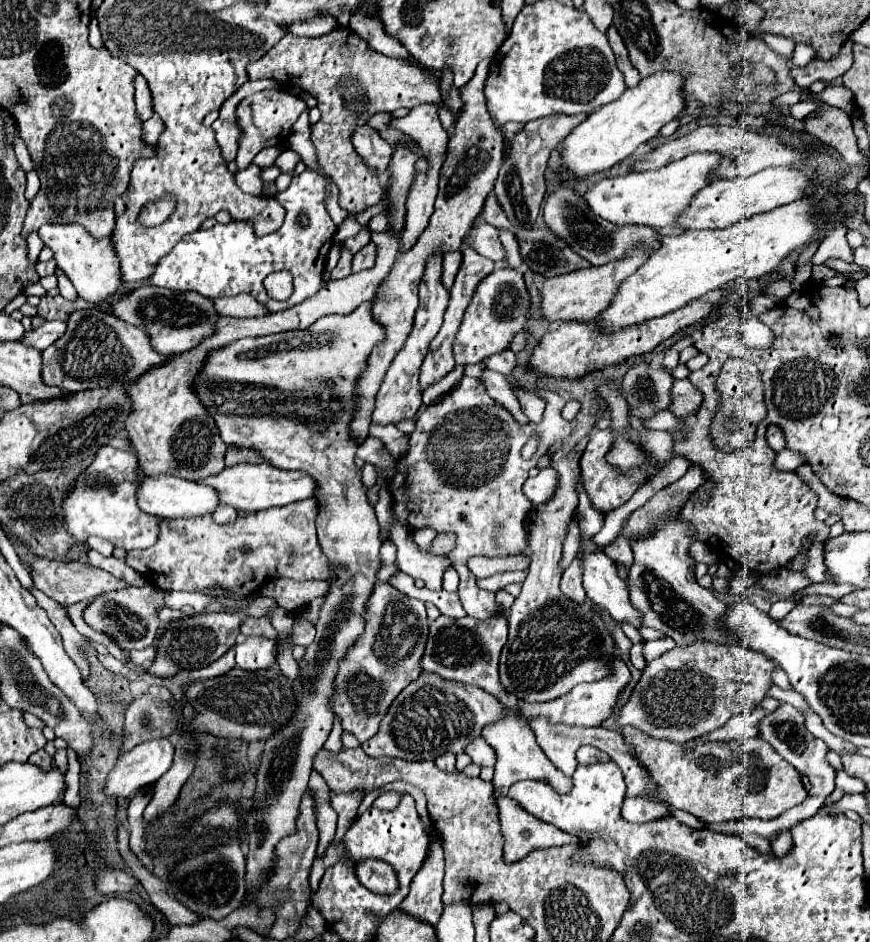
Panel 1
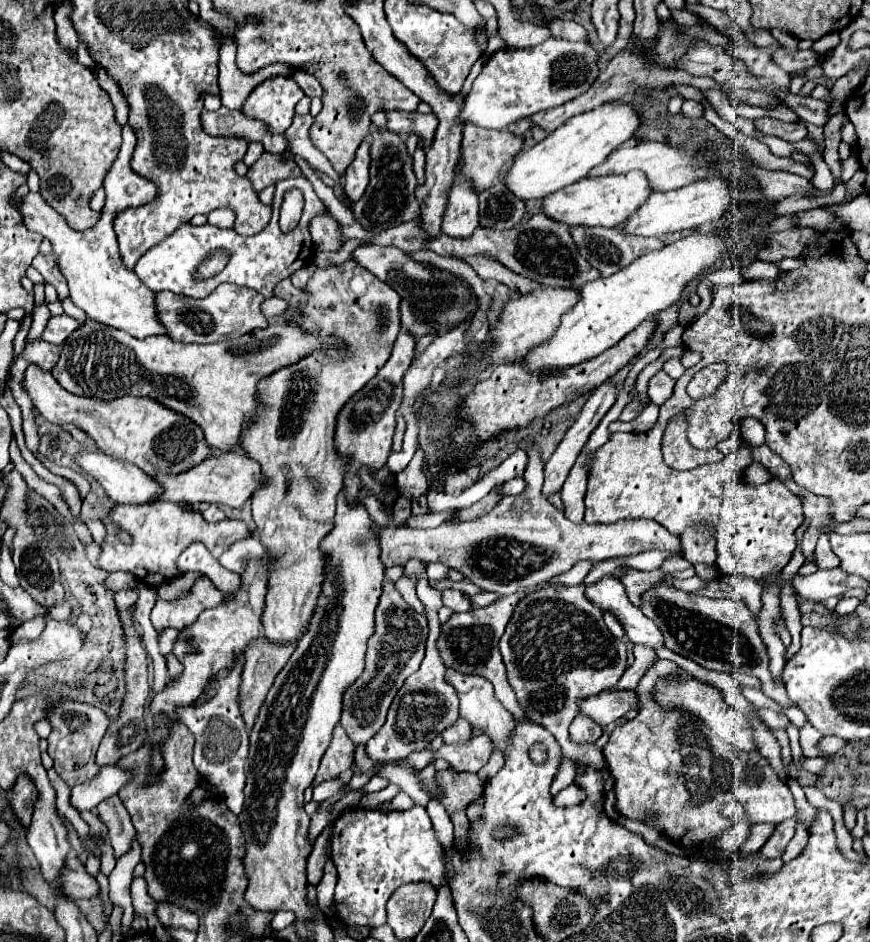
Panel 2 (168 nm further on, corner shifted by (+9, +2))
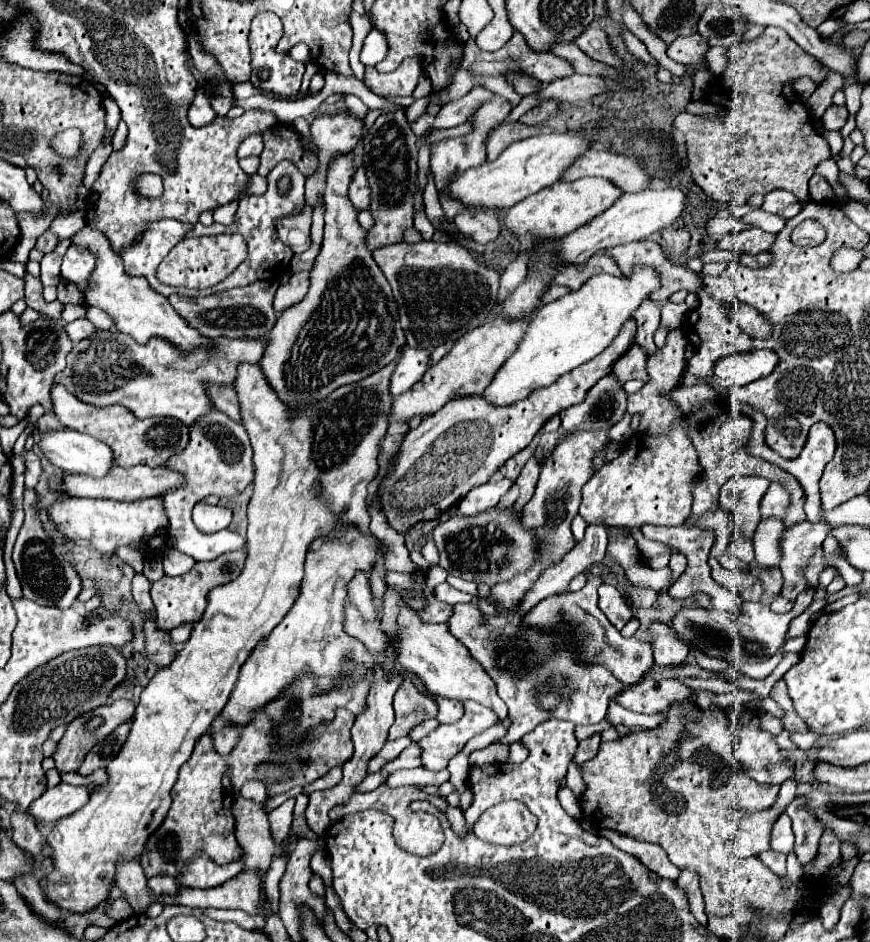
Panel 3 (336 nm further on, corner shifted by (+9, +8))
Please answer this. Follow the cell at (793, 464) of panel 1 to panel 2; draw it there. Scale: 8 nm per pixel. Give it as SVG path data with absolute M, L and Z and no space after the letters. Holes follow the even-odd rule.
M751 463L745 471L743 471L743 483L747 485L763 485L771 479L771 473L767 469L763 469L757 463Z

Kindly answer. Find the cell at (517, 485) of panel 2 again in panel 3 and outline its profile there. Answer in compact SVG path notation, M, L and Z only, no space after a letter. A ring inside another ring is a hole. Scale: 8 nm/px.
M501 479L495 483L485 483L477 489L471 489L459 503L457 503L457 515L475 515L489 507L495 507L499 499L509 491L513 485L511 479Z

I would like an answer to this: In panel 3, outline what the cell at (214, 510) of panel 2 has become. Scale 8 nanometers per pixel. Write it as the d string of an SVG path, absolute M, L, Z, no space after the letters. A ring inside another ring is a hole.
M197 503L193 507L193 523L203 533L215 533L219 529L227 529L231 523L231 509L221 505Z

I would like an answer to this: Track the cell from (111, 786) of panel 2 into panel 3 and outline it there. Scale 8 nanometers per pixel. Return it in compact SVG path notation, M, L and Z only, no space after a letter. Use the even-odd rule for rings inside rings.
M59 783L53 789L47 789L29 809L29 813L41 823L53 823L67 815L73 815L89 801L89 789L85 785Z

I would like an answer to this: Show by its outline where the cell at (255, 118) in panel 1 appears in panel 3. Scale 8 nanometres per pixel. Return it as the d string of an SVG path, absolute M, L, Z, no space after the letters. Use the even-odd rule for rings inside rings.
M259 13L253 23L251 23L251 33L249 33L249 45L251 45L251 55L253 55L253 73L251 73L251 83L257 89L265 89L275 93L281 99L287 101L295 101L299 87L301 87L301 79L305 73L305 65L293 61L289 55L281 55L275 53L275 45L281 39L283 33L283 25L281 19L275 17L275 13Z

